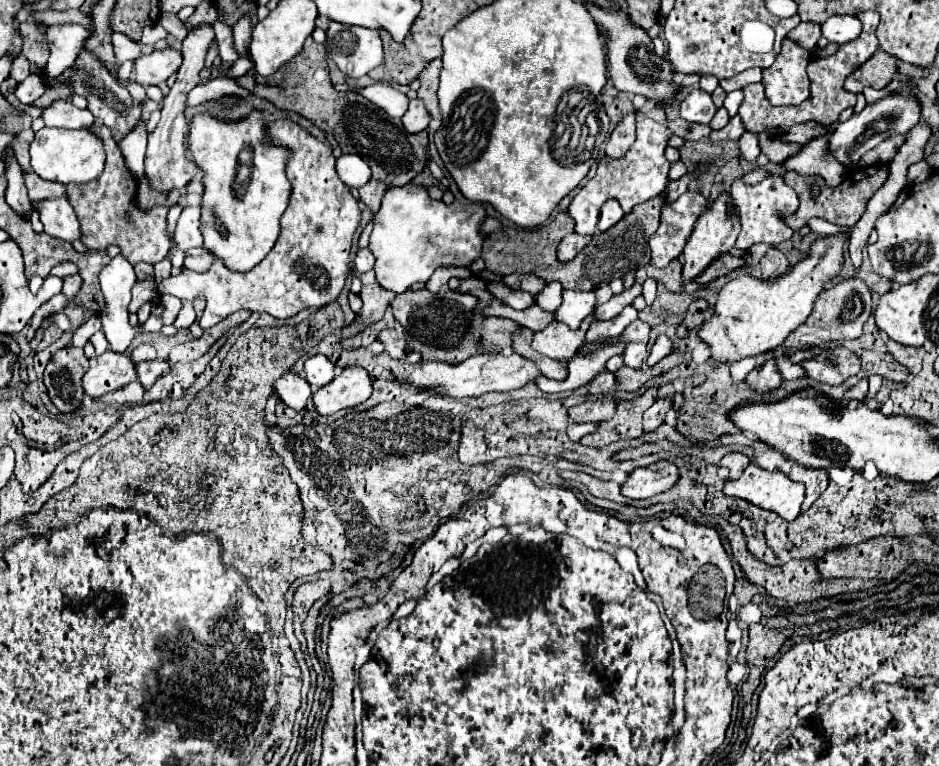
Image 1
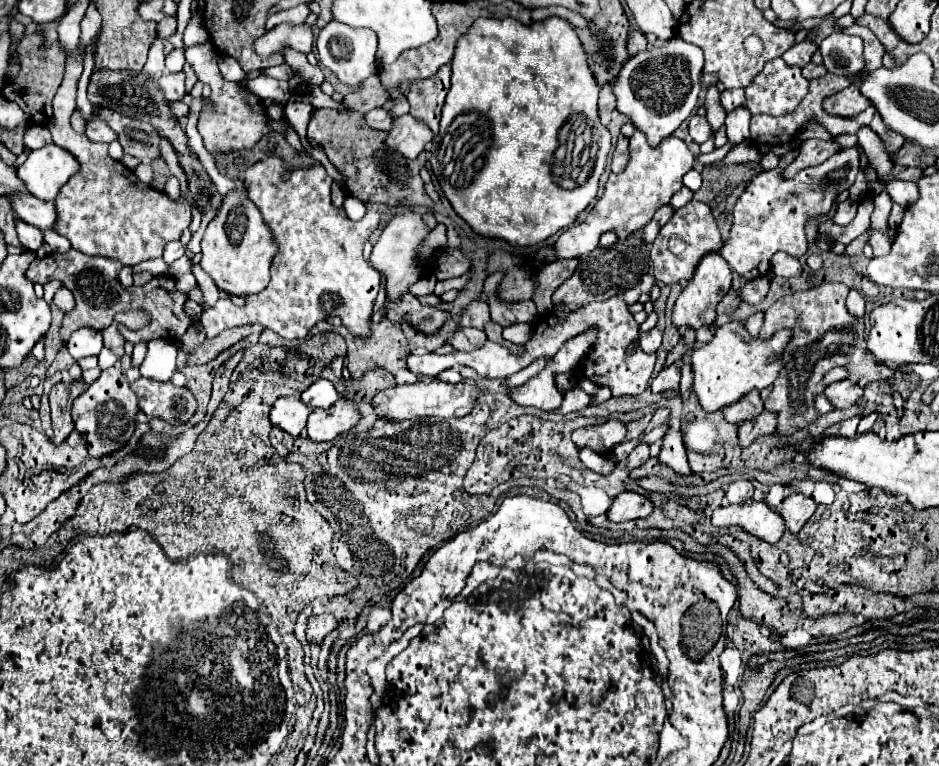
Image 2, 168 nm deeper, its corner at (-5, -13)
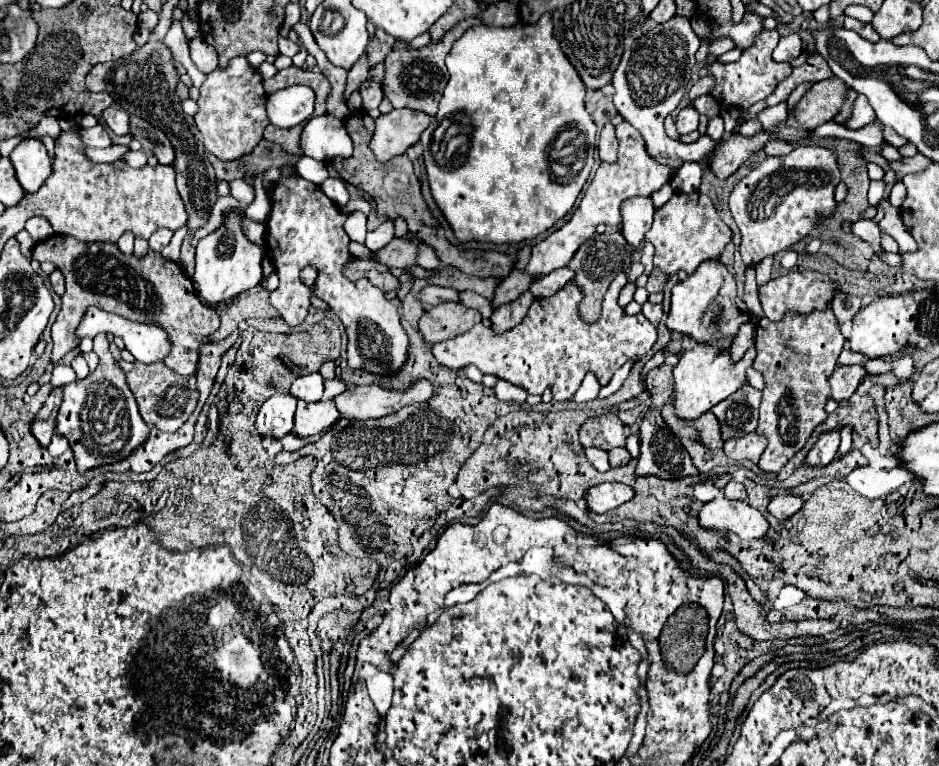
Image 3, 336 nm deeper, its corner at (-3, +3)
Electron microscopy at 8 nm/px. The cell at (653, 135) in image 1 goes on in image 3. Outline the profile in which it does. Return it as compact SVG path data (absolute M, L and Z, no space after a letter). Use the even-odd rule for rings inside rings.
M624 120L622 124L618 124L616 136L620 142L618 160L612 164L608 164L608 162L600 164L592 184L588 186L578 208L574 210L574 216L562 228L554 230L550 236L546 236L542 242L538 242L532 248L532 258L530 258L530 264L524 268L524 272L532 274L532 276L546 276L556 268L564 268L570 262L570 258L574 256L574 252L580 248L580 244L584 240L588 240L590 236L594 236L598 224L620 228L620 224L622 224L622 214L620 214L622 202L626 202L628 198L634 198L634 196L650 196L652 192L662 188L662 184L670 182L674 168L666 168L666 164L658 164L658 160L654 160L646 152L642 134L630 122Z

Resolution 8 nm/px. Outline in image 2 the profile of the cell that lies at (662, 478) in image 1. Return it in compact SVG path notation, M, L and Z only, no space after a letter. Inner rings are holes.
M622 492L612 500L612 506L608 510L610 522L626 522L636 518L646 518L652 512L652 500L636 494L636 492Z

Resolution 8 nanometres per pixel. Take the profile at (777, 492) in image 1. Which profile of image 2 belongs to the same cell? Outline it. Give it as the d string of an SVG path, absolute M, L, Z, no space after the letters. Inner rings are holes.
M748 500L744 504L734 504L734 506L720 506L712 512L710 522L716 528L738 526L744 532L768 544L776 544L786 530L784 520L780 520L780 514L768 508L764 502L756 500Z

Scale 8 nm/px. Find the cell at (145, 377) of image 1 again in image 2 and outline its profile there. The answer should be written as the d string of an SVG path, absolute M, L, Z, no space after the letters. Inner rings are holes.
M136 380L132 390L138 396L138 406L148 420L160 418L170 426L184 424L196 412L196 400L188 388L168 384L156 384L150 380Z

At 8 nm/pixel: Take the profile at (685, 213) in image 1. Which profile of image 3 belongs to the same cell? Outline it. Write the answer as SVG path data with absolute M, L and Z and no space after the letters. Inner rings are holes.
M676 192L662 208L656 210L654 224L644 240L654 244L656 248L654 266L658 266L662 272L670 276L676 274L678 270L692 274L700 262L710 258L720 258L730 238L732 238L732 230L722 222L708 196L700 192L690 192L690 194Z

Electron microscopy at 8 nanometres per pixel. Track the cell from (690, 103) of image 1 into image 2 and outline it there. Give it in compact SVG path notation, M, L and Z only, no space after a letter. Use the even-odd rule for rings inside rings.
M696 114L688 122L688 134L690 134L692 142L702 144L702 142L706 142L712 136L712 130L710 130L710 124L706 122L706 118L702 118L702 116Z

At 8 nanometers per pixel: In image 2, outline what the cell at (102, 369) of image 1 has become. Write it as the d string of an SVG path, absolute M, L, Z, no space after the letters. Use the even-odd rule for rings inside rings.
M114 364L112 368L104 370L100 378L72 404L74 430L82 432L90 458L102 458L120 450L130 440L136 428L136 414L138 414L138 400L136 394L130 390L130 384L122 374L120 364Z

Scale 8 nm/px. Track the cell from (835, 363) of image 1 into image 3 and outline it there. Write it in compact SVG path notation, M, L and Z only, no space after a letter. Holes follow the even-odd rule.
M836 366L836 370L830 374L832 398L836 402L850 398L856 392L864 374L866 374L864 366Z

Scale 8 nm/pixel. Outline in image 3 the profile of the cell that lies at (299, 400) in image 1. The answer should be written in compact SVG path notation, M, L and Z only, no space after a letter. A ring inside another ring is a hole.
M280 392L270 396L256 418L256 430L260 436L272 436L280 438L288 434L294 426L294 412L296 412L298 400L290 396L290 392Z

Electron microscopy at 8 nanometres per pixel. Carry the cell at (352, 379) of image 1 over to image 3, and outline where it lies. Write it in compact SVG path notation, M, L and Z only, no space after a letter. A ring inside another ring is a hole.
M304 400L298 402L296 420L294 420L294 434L298 436L312 436L322 430L328 430L340 418L338 408L334 408L334 400L320 400L314 404L306 404Z

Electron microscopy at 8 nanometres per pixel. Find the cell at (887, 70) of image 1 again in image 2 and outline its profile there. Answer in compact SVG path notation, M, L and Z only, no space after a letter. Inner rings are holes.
M856 84L844 88L838 94L828 96L824 100L824 110L832 116L842 116L842 118L854 118L868 106L870 106L868 100L864 100L864 96L860 96L860 92L856 92Z

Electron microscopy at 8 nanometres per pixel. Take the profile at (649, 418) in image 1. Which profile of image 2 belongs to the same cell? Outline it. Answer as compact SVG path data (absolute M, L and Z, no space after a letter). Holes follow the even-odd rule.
M638 444L638 446L630 452L630 456L628 456L628 460L626 460L626 468L632 470L632 468L642 466L642 464L648 460L648 454L650 454L650 448L648 448L646 444Z

